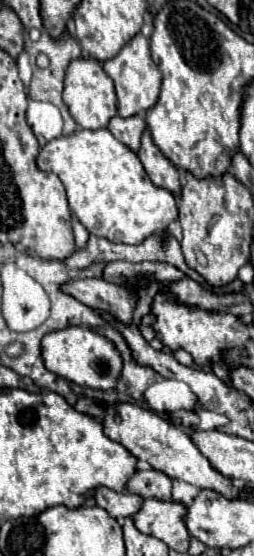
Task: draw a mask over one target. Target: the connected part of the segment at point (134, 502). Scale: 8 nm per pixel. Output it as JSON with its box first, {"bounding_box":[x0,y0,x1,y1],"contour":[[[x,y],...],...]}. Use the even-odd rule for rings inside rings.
{"bounding_box":[94,487,142,519],"contour":[[[98,487],[96,493],[94,493],[94,499],[96,499],[96,505],[106,509],[114,519],[118,517],[134,517],[140,507],[142,507],[142,499],[134,493],[116,493],[112,489],[106,489],[106,487]]]}

